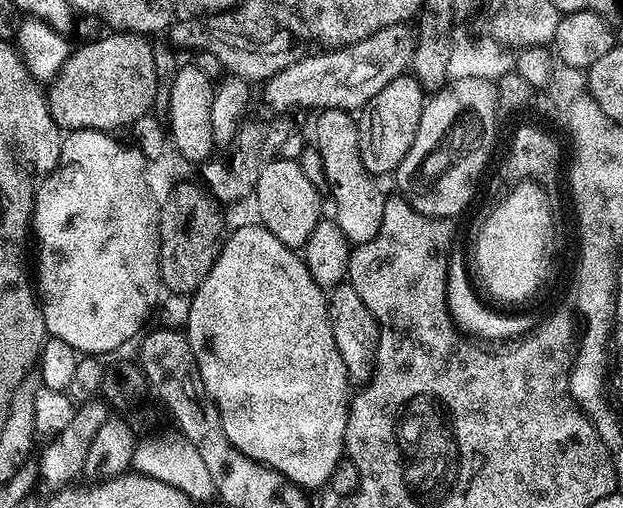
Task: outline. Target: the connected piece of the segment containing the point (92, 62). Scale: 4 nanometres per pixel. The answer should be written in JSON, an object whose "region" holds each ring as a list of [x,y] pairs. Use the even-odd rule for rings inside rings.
{"region":[[[112,31],[111,36],[103,36],[100,40],[91,40],[88,44],[76,47],[67,57],[63,69],[46,89],[47,105],[51,117],[63,130],[92,128],[98,132],[114,133],[114,128],[126,129],[134,124],[137,118],[148,115],[156,107],[158,76],[154,65],[152,41],[138,32]]]}

